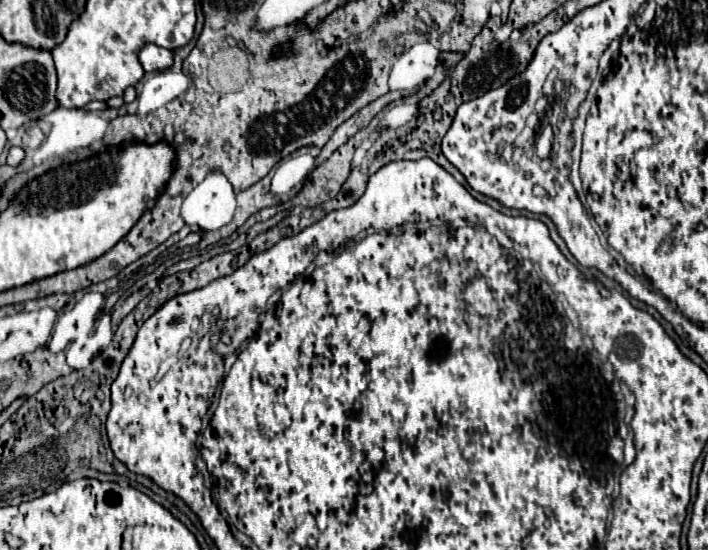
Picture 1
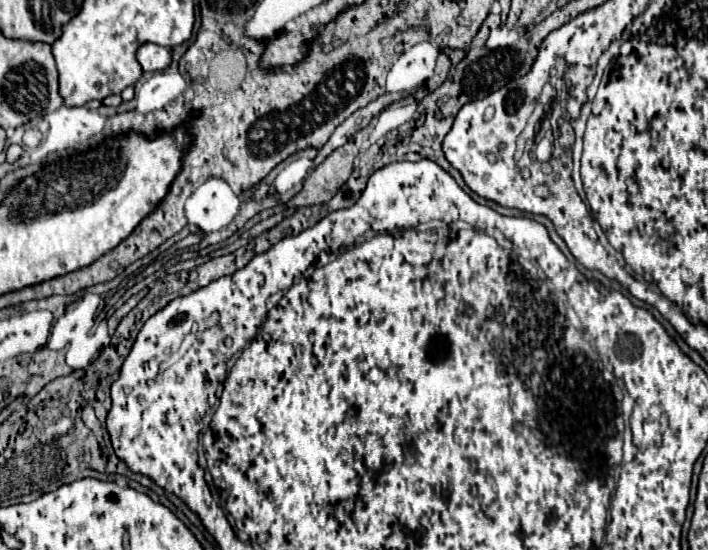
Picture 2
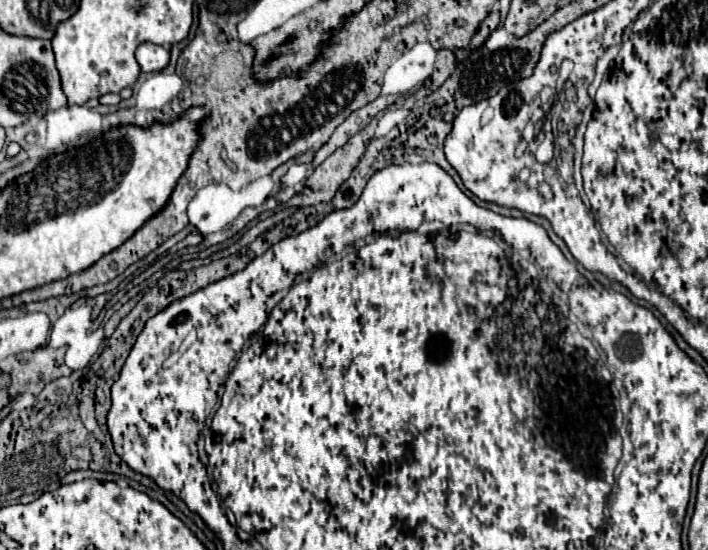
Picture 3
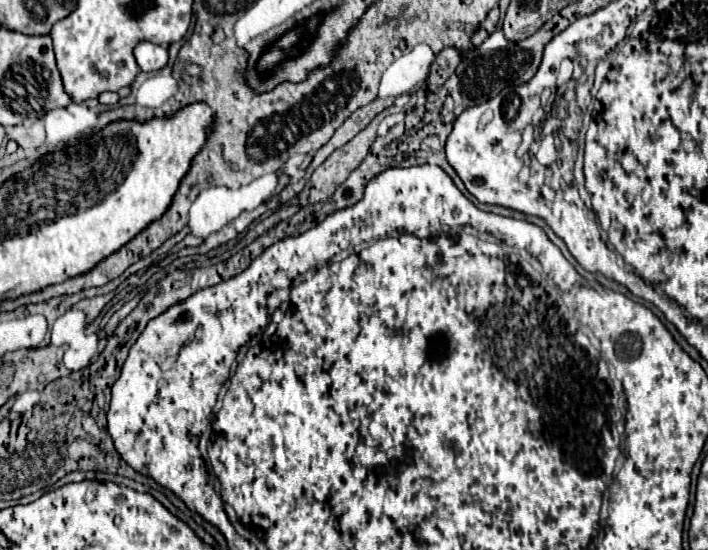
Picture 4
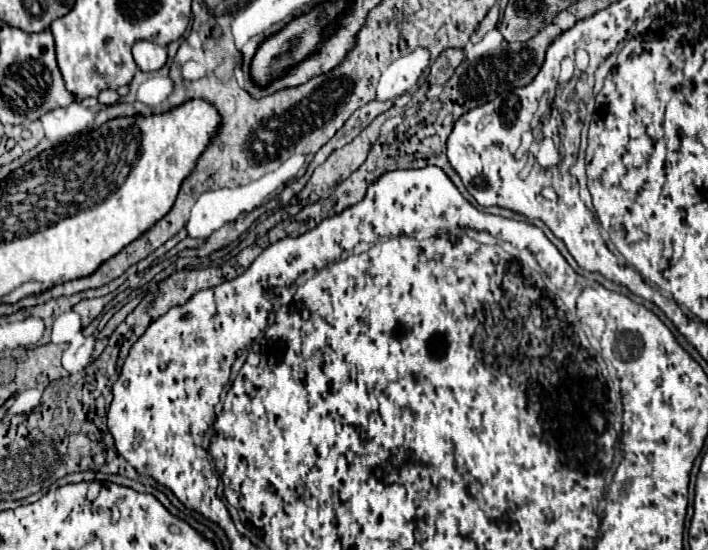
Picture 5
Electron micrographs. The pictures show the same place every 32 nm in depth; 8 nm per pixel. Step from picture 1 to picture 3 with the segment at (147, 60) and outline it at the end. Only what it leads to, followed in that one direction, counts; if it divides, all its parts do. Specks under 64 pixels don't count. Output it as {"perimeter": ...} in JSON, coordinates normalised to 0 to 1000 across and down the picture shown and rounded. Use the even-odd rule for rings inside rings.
{"perimeter":[[[203,76],[203,80],[198,80],[198,87],[192,87],[192,109],[195,109],[201,131],[223,131],[237,120],[240,95],[232,84]]]}

